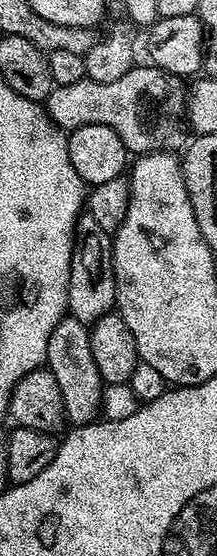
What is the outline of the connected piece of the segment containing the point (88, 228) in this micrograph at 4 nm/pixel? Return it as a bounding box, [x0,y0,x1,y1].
[67,211,115,326]

